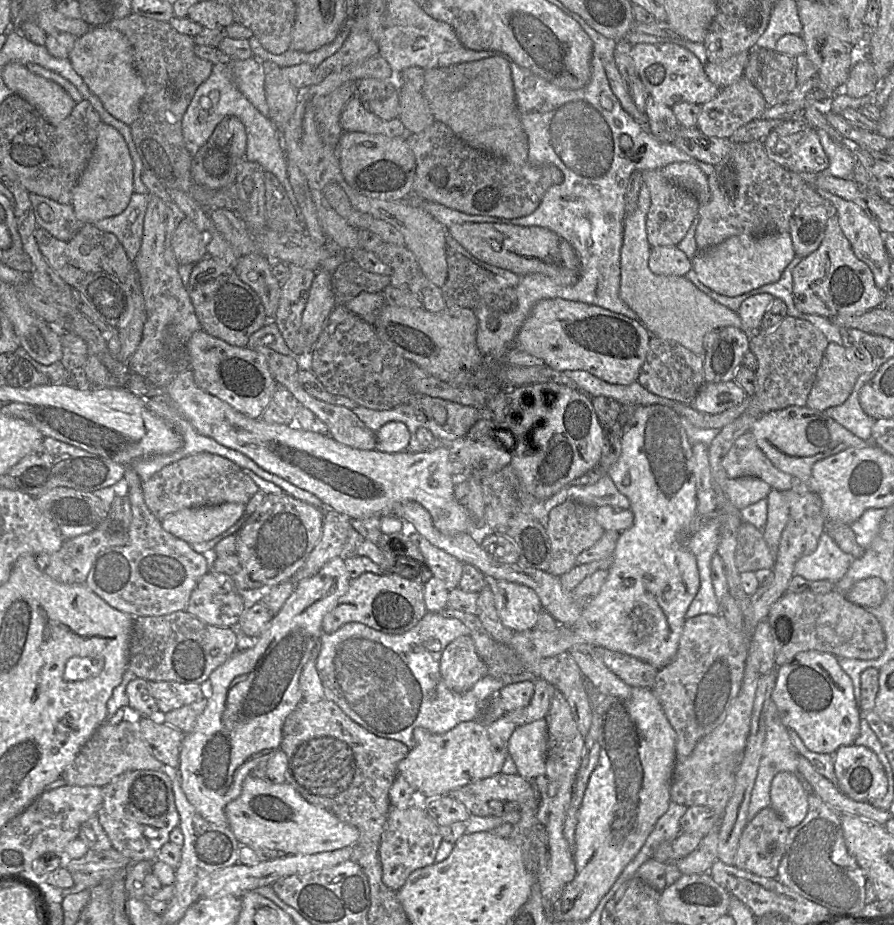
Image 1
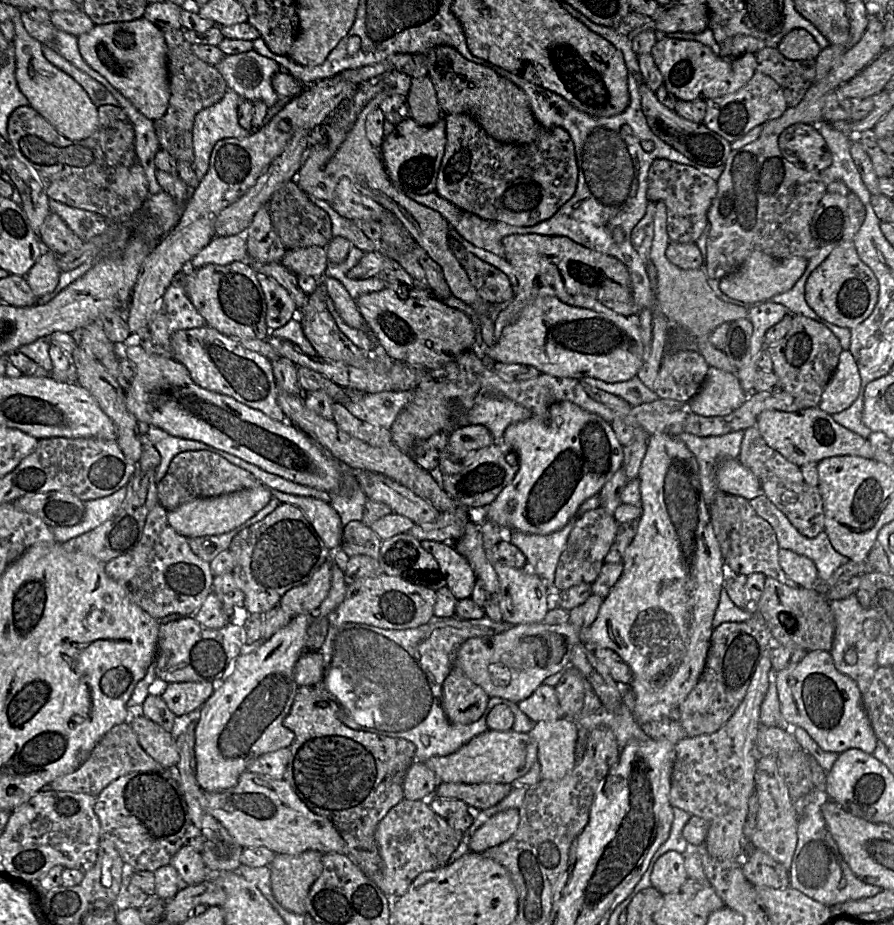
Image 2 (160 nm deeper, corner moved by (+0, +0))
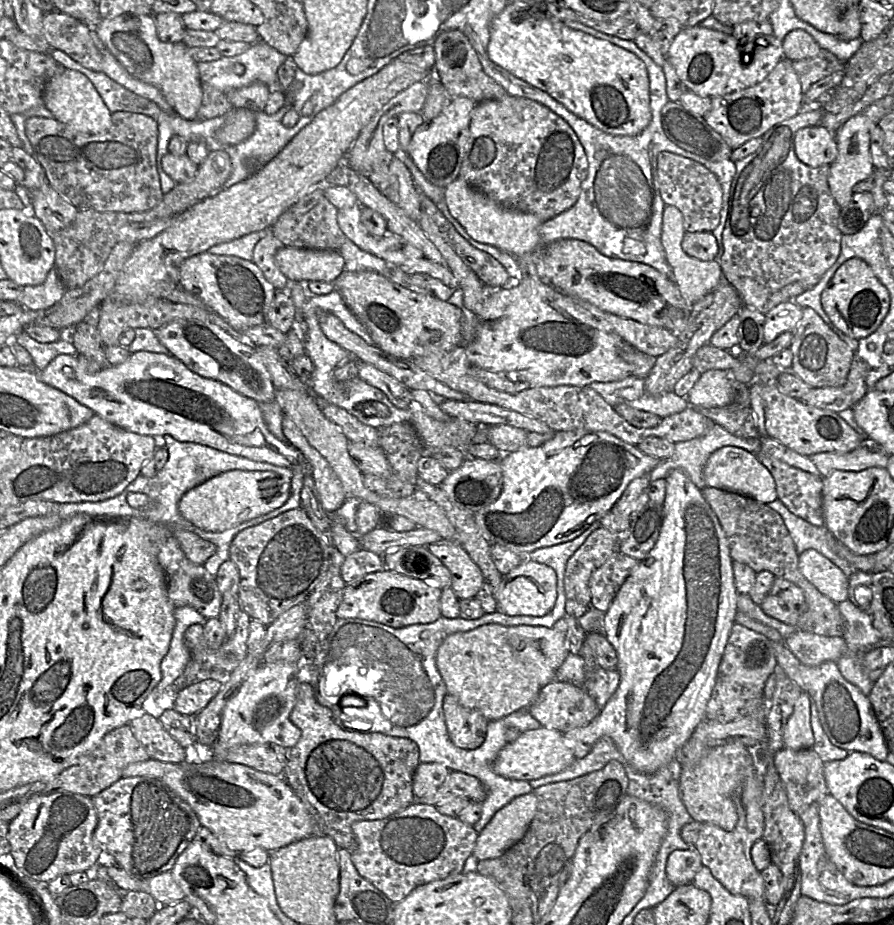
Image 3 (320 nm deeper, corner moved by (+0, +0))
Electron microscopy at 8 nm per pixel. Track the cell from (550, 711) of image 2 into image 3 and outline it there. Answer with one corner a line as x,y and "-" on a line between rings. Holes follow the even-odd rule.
555,679
540,690
527,710
543,727
564,733
590,723
601,708
583,686

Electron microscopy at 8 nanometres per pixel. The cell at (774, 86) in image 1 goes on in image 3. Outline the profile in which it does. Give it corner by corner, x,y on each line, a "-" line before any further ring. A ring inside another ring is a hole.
821,48
815,57
792,61
792,66
799,77
802,92
806,93
818,80
837,71
845,73
846,62
840,60
832,52

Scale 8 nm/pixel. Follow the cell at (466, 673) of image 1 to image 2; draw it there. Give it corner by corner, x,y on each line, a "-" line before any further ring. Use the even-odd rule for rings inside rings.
453,667
443,683
443,709
450,722
468,725
484,713
489,696
459,668

